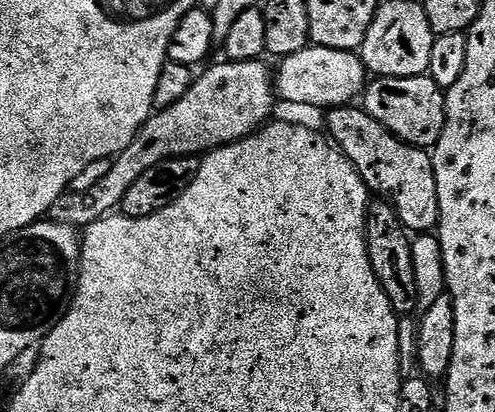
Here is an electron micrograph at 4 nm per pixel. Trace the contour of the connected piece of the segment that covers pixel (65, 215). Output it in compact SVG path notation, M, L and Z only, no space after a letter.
M221 60L205 75L194 77L193 87L171 108L157 110L145 121L141 131L127 144L122 154L112 159L109 171L94 184L90 190L80 194L77 188L61 194L59 200L47 215L48 221L58 222L64 226L84 228L98 222L120 207L127 188L147 172L168 158L187 158L204 156L210 150L217 150L239 139L247 137L255 130L261 129L270 121L269 113L275 103L275 78L264 66L264 61L230 62Z

